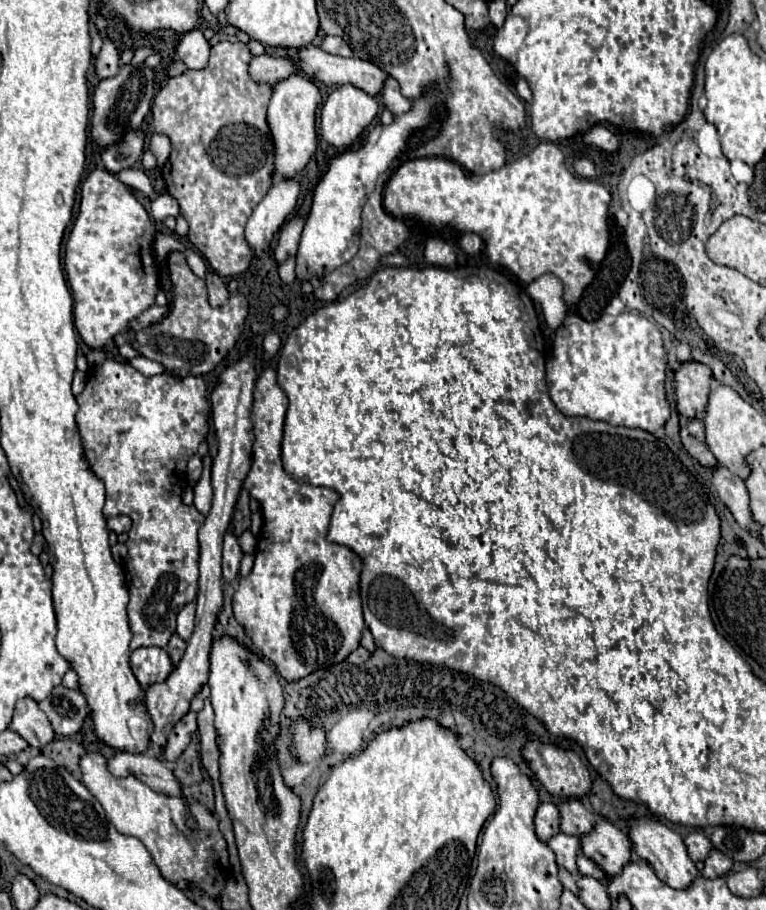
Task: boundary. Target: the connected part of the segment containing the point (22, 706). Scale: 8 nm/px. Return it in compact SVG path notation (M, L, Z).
M30 697L20 699L14 709L14 719L10 723L10 729L22 735L28 745L32 747L46 747L54 739L54 729L46 717L46 713L38 707L38 703Z

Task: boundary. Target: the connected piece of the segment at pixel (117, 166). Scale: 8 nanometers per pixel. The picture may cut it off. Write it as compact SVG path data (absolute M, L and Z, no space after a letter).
M128 131L122 141L102 151L102 163L110 173L118 175L122 169L132 167L142 153L144 153L142 131Z

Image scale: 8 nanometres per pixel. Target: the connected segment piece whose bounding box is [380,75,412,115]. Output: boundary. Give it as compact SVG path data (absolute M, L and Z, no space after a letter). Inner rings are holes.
M386 77L384 81L384 87L382 87L382 101L384 101L384 107L388 107L394 115L400 115L400 113L406 113L410 109L410 99L406 99L402 93L400 93L400 87L396 83L394 77Z

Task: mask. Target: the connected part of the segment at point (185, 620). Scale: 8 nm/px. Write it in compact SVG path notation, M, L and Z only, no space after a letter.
M186 603L180 613L178 613L178 627L176 627L176 633L188 641L192 631L194 631L194 613L196 613L196 603Z

